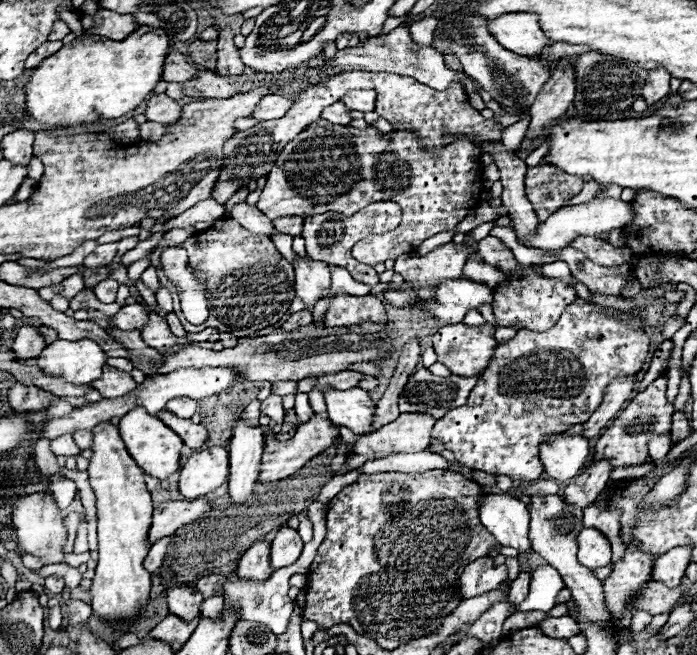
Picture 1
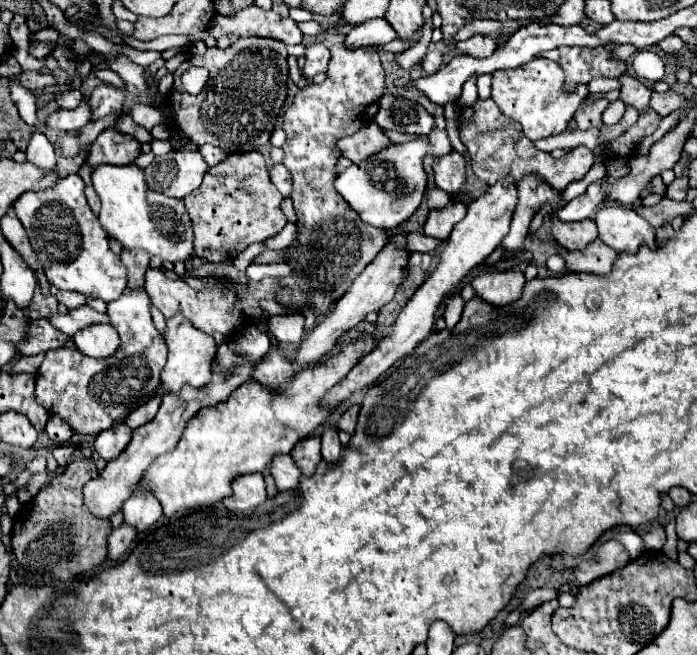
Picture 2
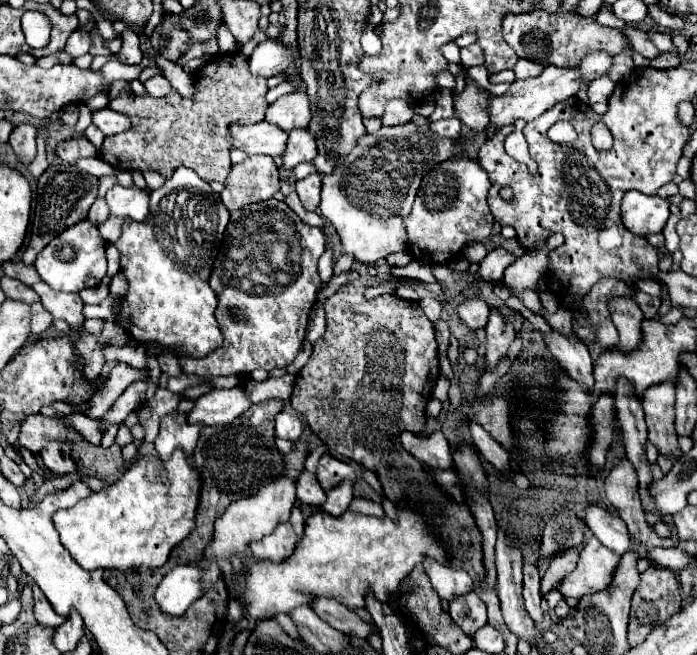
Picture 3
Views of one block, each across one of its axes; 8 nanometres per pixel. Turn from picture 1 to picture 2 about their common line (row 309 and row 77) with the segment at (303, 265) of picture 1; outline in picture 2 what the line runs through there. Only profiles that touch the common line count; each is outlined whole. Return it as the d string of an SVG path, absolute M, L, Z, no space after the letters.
M312 44L306 48L304 76L314 78L318 72L324 72L330 62L330 50L324 44Z

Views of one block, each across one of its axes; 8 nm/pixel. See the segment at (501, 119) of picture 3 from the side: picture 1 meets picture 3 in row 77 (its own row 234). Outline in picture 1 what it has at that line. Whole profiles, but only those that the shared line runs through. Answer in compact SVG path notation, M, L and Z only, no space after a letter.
M594 198L586 204L578 204L578 206L564 206L558 212L554 212L546 224L538 224L538 232L536 236L530 236L528 242L536 248L544 248L544 250L560 250L566 248L570 244L570 240L578 238L578 236L592 236L598 238L604 232L612 232L616 228L624 228L632 222L634 218L634 210L630 202L624 202L620 198Z

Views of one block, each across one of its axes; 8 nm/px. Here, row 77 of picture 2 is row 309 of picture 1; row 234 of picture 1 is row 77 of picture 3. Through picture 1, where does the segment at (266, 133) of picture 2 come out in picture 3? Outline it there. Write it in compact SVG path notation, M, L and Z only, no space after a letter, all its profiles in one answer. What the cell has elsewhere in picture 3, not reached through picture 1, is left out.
M242 52L234 54L216 54L216 58L208 58L202 68L194 72L194 94L190 98L180 98L180 94L172 89L164 98L152 98L148 94L134 96L134 94L120 94L116 96L108 106L112 110L122 110L132 118L132 128L124 134L118 134L104 138L102 148L98 150L98 158L108 162L114 168L120 170L154 170L164 178L170 178L176 168L186 166L194 170L202 180L210 182L224 182L230 172L230 150L232 150L232 136L228 134L232 124L248 126L264 120L264 112L268 108L266 102L266 78L254 78L248 70L248 56Z

